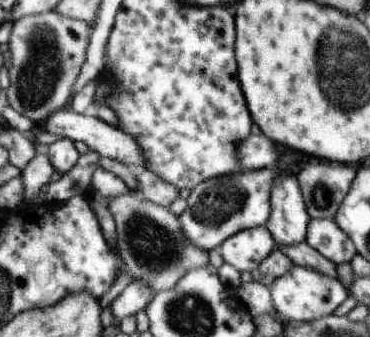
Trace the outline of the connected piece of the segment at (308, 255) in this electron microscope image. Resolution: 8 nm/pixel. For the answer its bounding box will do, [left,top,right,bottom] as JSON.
[276,241,338,279]

